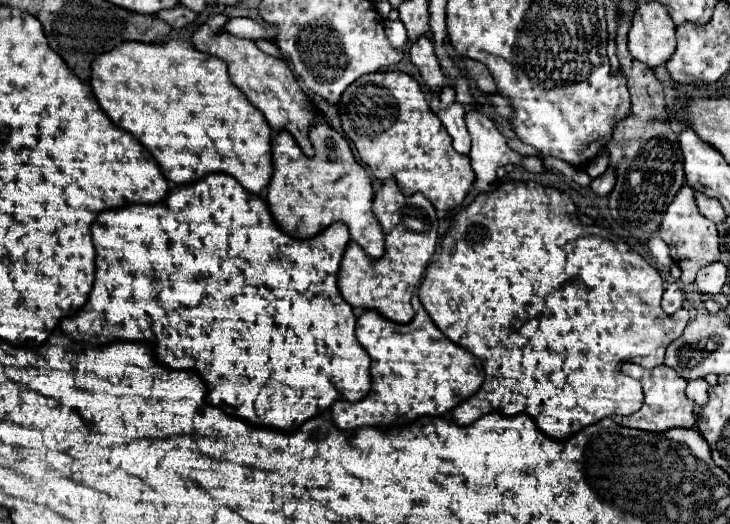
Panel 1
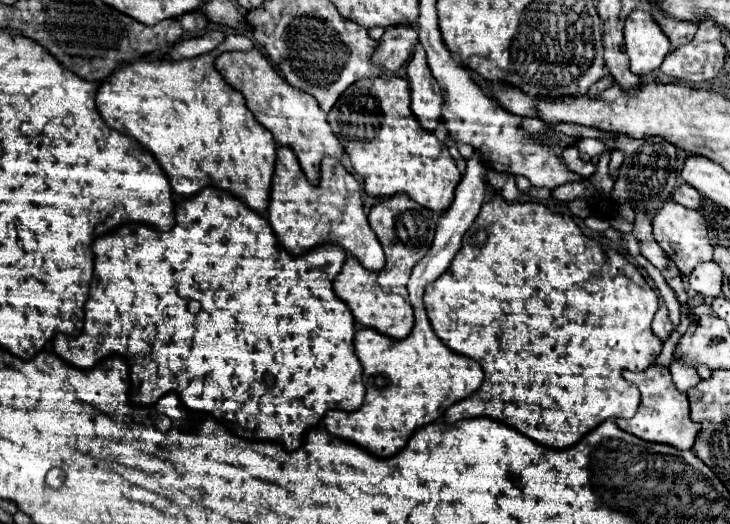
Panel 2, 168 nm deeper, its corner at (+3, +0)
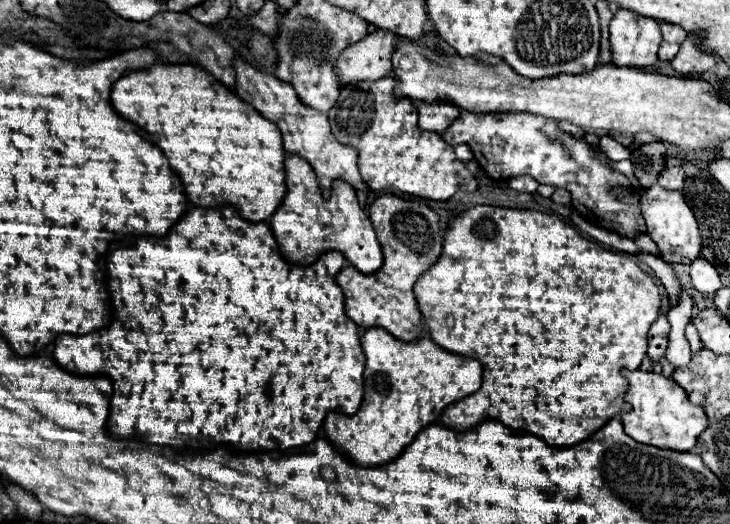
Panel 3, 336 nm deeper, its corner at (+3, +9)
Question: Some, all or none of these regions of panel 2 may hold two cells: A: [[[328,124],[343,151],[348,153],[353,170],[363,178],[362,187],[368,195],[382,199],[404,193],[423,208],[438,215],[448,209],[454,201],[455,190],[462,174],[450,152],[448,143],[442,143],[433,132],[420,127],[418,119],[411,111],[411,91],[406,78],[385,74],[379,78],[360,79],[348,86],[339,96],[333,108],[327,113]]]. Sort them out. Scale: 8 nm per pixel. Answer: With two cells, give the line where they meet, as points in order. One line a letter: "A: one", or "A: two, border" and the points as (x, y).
A: one

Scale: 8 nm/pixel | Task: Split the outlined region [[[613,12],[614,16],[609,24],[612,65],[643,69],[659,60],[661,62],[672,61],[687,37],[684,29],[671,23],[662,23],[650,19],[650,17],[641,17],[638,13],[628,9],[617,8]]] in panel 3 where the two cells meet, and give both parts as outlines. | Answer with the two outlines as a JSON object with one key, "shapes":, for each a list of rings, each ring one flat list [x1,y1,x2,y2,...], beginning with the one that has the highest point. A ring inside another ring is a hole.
{"shapes":[[[614,9,614,16,610,21,610,53,611,63,618,67,645,68,655,64,658,59,658,48,661,42,660,22,650,17,641,17,638,13,628,9]],[[660,22,661,42,658,48,658,59,662,62,672,61,678,54,682,42,685,41,687,34,684,29,671,23]]]}

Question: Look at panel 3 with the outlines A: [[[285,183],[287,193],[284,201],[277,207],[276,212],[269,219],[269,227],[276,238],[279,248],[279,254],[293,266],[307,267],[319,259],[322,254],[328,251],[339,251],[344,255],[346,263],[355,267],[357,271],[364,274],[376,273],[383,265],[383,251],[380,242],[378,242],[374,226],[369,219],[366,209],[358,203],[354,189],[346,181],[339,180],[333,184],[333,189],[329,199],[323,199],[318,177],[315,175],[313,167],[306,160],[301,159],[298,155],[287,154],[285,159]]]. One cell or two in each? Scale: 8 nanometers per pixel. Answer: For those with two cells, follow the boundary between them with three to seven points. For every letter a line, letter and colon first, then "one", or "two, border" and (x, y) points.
A: one

